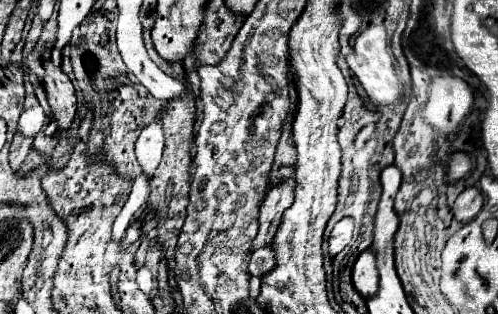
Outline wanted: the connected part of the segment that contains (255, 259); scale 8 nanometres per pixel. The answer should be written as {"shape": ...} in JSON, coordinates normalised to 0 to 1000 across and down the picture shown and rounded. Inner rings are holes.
{"shape":[[[548,771],[540,783],[516,790],[504,809],[504,841],[500,841],[500,873],[504,879],[528,879],[540,860],[548,860],[548,847],[556,847],[556,822],[552,822],[552,790]]]}

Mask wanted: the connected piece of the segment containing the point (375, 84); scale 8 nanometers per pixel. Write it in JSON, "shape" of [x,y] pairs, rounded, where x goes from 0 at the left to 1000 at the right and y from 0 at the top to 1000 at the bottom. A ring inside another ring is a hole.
{"shape":[[[741,83],[717,115],[709,166],[697,178],[697,204],[713,229],[713,242],[721,248],[737,306],[757,338],[789,331],[805,312],[809,280],[805,280],[805,261],[801,261],[801,248],[793,236],[793,217],[789,217],[789,153],[785,153],[785,127],[781,127],[769,83]]]}

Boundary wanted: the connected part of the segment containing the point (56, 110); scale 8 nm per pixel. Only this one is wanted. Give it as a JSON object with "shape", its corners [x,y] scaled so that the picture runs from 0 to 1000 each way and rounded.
{"shape":[[[102,191],[86,204],[90,217],[90,293],[102,338],[106,382],[114,389],[114,420],[131,420],[143,408],[147,376],[155,363],[155,312],[151,280],[143,255],[127,236],[118,210],[110,210]]]}

